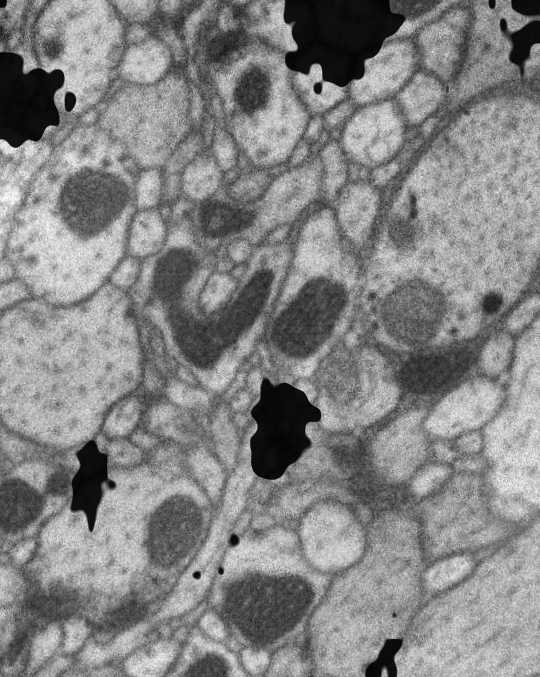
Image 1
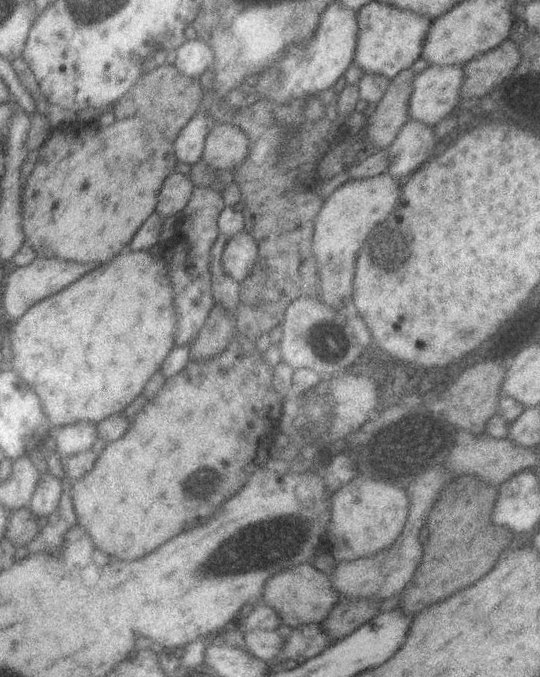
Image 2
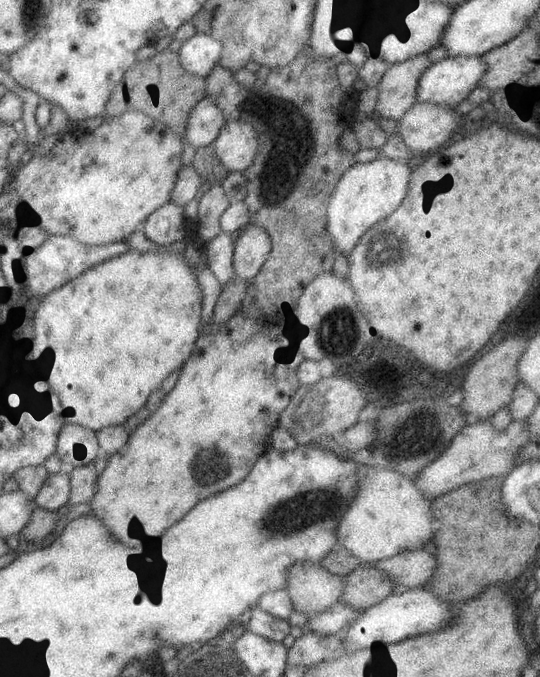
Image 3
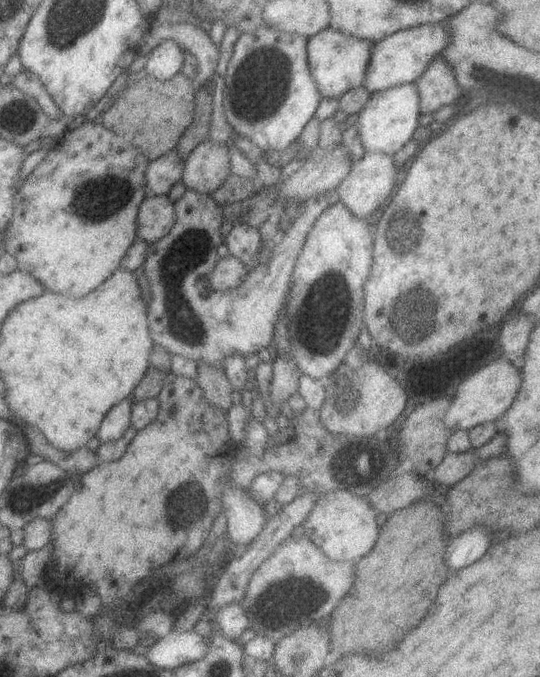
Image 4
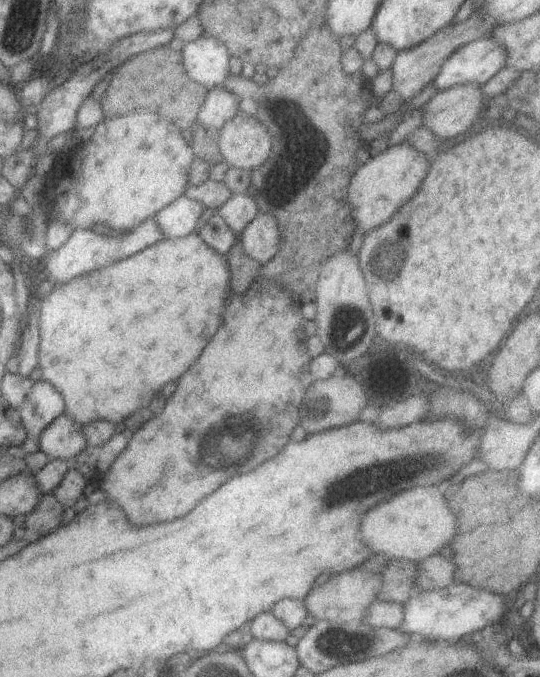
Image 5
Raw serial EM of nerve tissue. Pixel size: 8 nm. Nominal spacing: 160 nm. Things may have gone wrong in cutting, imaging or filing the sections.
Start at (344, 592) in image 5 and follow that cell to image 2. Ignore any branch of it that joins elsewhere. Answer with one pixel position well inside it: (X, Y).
(304, 596)

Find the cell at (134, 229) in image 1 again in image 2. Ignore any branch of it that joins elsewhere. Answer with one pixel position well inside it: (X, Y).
(175, 194)

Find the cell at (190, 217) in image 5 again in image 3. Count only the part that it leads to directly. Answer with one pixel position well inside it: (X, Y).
(168, 223)

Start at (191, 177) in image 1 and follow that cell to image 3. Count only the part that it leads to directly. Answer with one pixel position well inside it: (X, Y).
(236, 145)

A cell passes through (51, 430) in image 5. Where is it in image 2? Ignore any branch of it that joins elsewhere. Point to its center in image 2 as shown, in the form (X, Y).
(70, 440)

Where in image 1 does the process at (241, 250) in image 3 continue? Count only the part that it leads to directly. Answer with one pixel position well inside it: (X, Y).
(219, 287)

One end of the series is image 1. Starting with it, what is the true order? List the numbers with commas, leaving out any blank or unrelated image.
1, 4, 2, 3, 5

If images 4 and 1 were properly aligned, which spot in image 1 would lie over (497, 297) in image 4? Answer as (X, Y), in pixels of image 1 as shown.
(498, 301)

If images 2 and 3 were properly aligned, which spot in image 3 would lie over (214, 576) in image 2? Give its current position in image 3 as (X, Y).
(216, 568)

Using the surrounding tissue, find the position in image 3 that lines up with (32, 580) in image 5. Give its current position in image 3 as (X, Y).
(33, 587)

